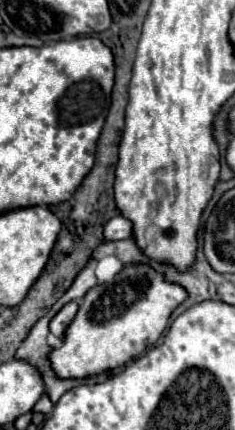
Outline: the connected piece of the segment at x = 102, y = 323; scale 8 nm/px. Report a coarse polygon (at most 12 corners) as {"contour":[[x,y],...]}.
{"contour":[[150,266],[90,288],[56,378],[126,366],[156,344],[184,288]]}

